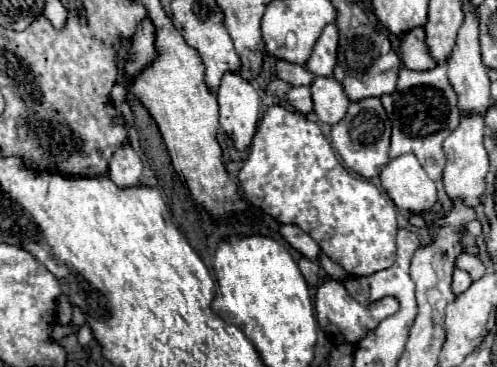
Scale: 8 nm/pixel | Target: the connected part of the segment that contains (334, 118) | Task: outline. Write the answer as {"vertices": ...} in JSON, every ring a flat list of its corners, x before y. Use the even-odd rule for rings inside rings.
{"vertices":[[316,78,310,86,310,92,314,102,314,114,320,122,332,126,344,118,350,102,340,82,336,82,334,78]]}

